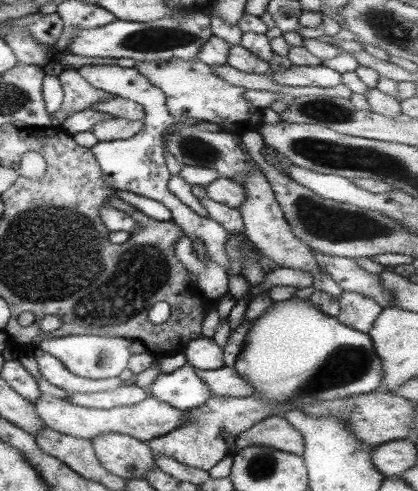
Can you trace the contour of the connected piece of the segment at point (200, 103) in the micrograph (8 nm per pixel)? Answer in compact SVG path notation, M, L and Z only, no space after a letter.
M171 59L168 61L157 61L156 63L140 63L134 66L152 86L159 88L165 96L165 104L168 113L174 116L174 122L162 132L162 151L164 151L164 163L168 167L170 176L178 175L182 165L179 161L168 153L166 135L172 133L174 129L184 125L186 117L192 117L196 121L206 121L216 123L222 131L232 133L240 137L244 132L258 130L262 122L262 110L250 104L250 101L244 101L242 94L244 88L230 85L228 81L214 75L210 66L203 64L200 60L179 60Z

